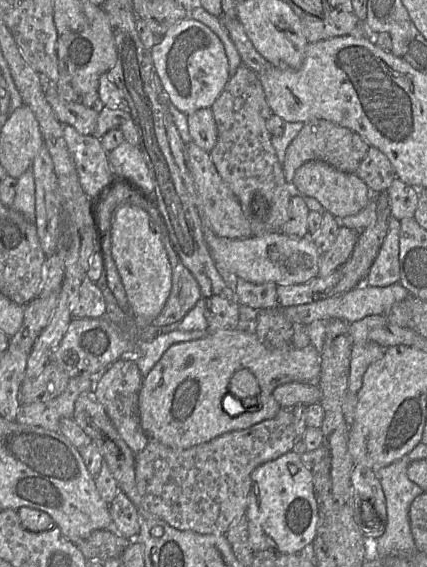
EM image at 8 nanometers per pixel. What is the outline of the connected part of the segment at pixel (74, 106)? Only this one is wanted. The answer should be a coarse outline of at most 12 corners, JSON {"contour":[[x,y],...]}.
{"contour":[[52,82],[44,94],[59,122],[93,135],[99,112],[64,100]]}

